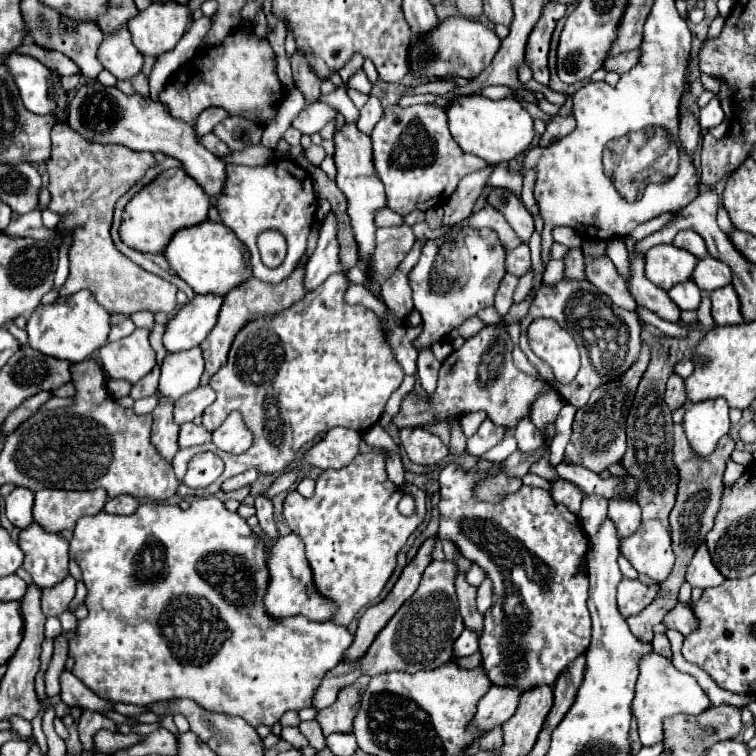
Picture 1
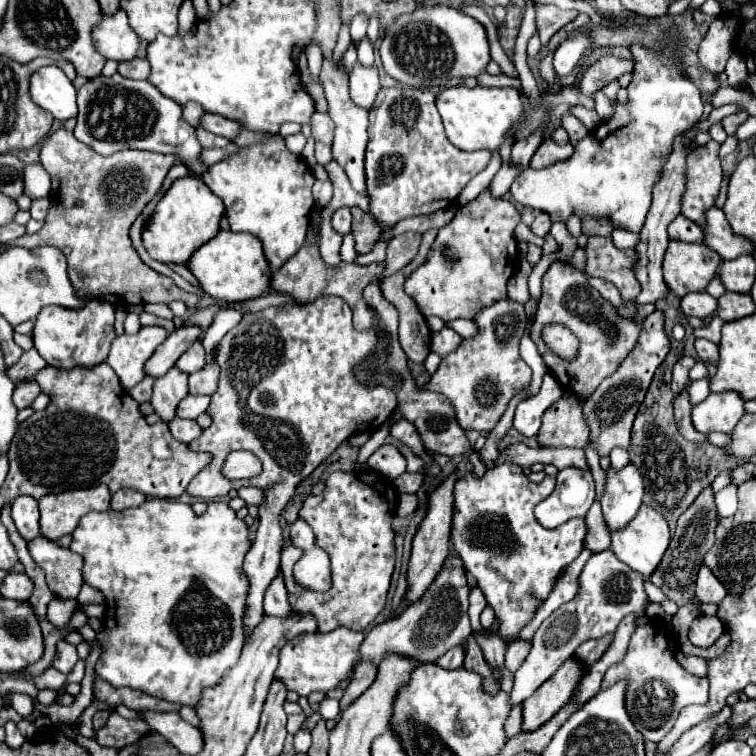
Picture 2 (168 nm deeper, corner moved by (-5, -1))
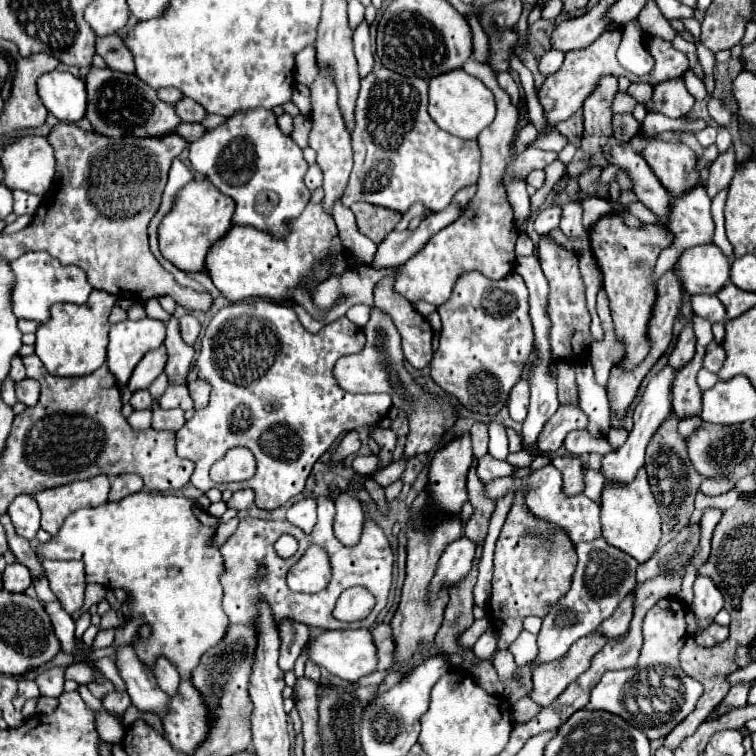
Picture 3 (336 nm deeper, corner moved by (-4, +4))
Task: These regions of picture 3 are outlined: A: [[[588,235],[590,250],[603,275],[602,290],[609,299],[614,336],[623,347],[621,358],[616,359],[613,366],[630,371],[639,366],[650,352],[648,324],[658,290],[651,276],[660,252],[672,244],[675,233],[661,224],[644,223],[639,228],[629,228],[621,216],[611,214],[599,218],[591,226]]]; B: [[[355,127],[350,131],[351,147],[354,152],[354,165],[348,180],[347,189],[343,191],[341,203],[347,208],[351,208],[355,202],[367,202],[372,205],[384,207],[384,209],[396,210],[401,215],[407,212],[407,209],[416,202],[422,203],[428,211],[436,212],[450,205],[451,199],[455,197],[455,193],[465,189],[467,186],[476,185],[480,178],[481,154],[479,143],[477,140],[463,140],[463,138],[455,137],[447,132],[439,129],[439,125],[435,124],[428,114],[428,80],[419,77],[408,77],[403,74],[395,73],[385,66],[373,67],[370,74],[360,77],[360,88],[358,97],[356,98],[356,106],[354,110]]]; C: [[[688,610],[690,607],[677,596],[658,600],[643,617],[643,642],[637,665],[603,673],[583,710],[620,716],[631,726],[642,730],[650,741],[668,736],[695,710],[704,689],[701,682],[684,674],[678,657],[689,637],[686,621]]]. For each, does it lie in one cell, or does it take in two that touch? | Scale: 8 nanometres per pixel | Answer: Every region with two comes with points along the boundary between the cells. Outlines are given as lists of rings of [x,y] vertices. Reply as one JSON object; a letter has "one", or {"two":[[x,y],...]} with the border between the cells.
{"A":"one","B":"one","C":"one"}

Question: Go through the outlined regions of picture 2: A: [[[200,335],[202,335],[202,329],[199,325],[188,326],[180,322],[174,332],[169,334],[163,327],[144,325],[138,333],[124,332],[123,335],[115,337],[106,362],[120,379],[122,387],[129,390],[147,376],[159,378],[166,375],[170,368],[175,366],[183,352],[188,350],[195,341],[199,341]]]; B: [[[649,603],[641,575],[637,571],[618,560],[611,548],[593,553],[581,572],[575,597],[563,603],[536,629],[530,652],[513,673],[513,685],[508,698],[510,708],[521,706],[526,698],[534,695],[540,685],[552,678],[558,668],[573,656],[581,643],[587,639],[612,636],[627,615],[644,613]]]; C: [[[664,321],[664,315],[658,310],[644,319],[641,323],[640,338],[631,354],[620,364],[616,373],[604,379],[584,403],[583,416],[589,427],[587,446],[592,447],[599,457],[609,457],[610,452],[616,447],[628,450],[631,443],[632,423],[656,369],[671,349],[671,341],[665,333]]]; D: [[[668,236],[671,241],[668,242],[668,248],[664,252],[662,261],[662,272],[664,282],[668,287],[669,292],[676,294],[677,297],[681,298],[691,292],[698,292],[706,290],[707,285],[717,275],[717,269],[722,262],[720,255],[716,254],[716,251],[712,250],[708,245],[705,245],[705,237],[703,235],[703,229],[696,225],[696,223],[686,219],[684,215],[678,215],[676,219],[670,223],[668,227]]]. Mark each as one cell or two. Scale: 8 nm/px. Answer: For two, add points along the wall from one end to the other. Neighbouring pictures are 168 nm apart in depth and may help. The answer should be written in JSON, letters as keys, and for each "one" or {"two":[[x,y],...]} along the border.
{"A":{"two":[[168,334],[146,361],[144,366],[146,376]]},"B":"one","C":"one","D":{"two":[[671,240],[678,239],[684,242],[704,244]]}}

